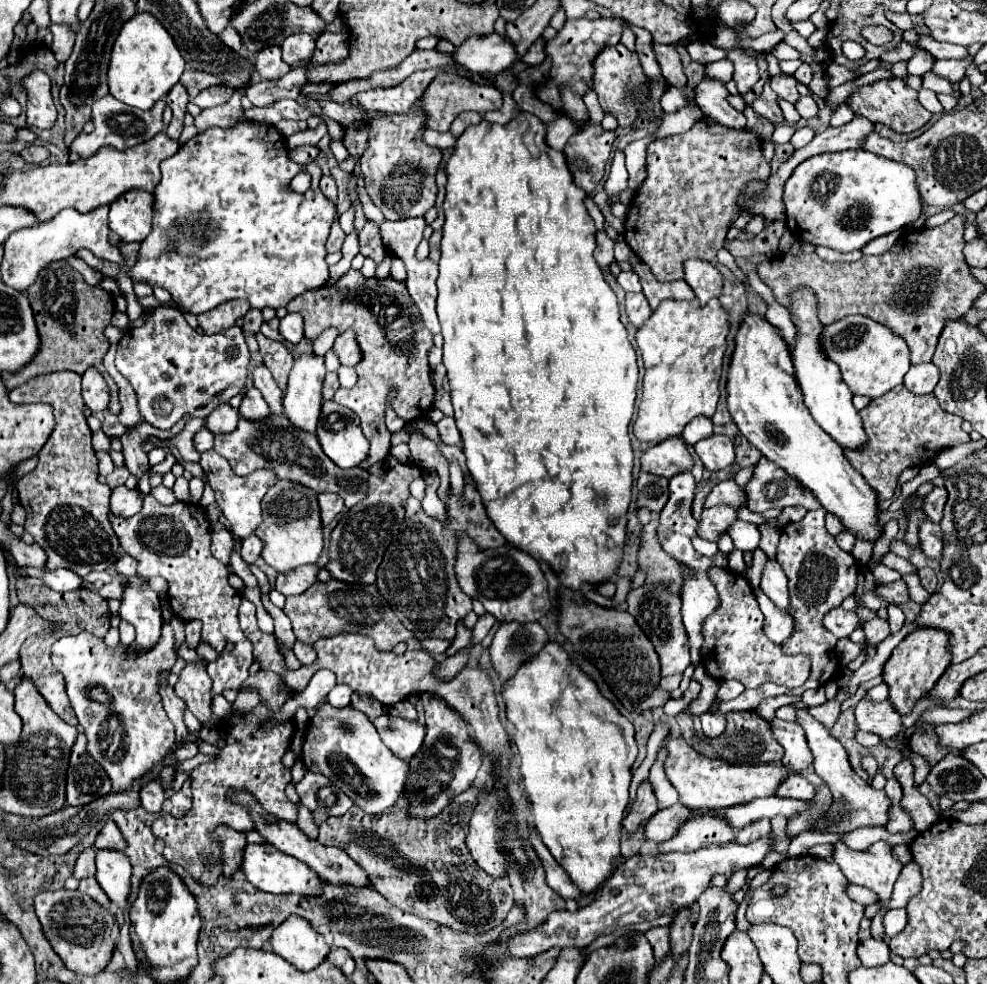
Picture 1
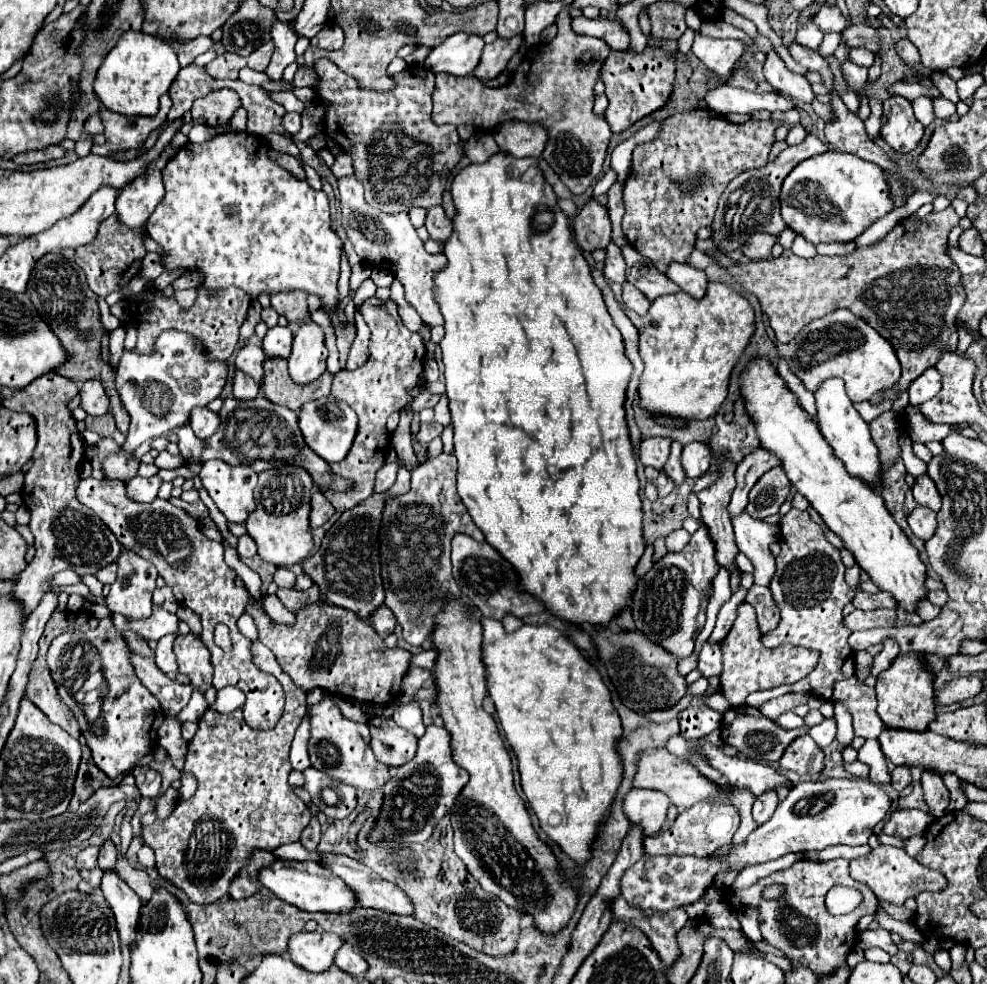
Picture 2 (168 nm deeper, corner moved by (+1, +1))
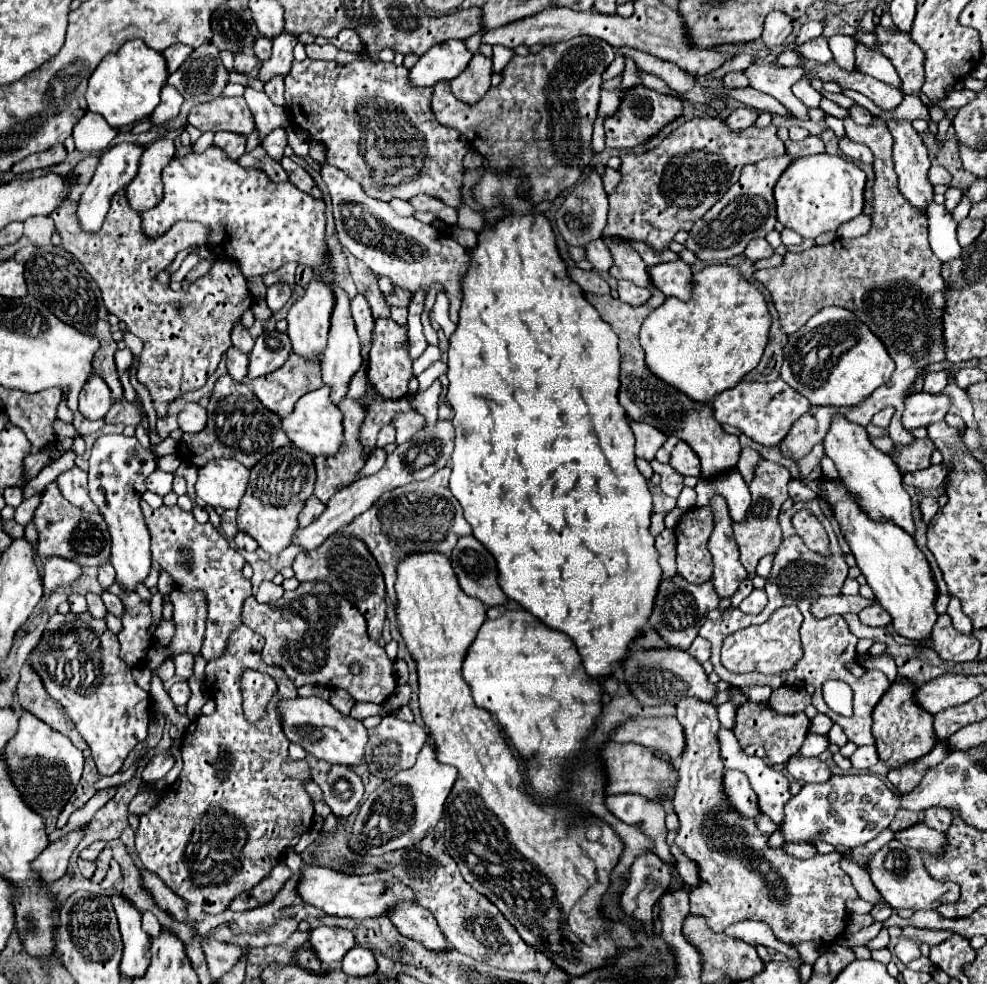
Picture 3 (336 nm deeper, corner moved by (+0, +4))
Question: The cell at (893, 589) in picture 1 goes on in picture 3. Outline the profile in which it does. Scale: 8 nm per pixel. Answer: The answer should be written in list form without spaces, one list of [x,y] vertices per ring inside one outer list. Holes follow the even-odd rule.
[[[836,595],[836,597],[820,597],[812,605],[812,613],[816,617],[828,617],[828,615],[844,615],[848,611],[858,613],[864,607],[870,607],[876,599],[864,599],[860,595]]]

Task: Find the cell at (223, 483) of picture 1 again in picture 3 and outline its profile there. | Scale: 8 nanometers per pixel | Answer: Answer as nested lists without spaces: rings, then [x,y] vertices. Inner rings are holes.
[[[214,459],[200,467],[196,495],[212,507],[238,509],[240,499],[248,487],[248,479],[250,469],[246,469],[240,461]]]

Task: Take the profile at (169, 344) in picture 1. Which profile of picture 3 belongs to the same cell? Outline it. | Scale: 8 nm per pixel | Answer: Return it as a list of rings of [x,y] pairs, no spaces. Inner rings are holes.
[[[100,435],[92,447],[90,471],[88,471],[88,489],[90,499],[100,507],[102,517],[108,523],[112,537],[112,565],[116,569],[116,583],[124,589],[126,595],[134,593],[140,583],[146,581],[152,555],[150,555],[150,535],[140,511],[140,497],[146,491],[144,481],[156,469],[156,455],[146,451],[136,435]]]

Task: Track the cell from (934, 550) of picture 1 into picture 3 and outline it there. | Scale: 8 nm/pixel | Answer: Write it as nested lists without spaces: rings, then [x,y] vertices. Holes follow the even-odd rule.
[[[924,497],[920,501],[920,511],[922,511],[924,523],[930,523],[934,519],[934,515],[938,513],[938,509],[940,509],[940,505],[938,505],[938,501],[934,497]]]

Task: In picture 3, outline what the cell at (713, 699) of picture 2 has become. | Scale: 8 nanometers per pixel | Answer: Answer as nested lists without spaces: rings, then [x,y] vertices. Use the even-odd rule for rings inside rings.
[[[682,699],[680,705],[676,705],[676,711],[676,717],[686,731],[686,749],[678,763],[678,785],[672,801],[674,811],[680,819],[676,845],[700,865],[700,883],[690,895],[690,915],[706,917],[710,929],[716,933],[724,933],[726,927],[744,919],[764,921],[766,925],[770,925],[770,929],[780,941],[794,947],[804,941],[816,941],[822,945],[842,941],[850,917],[850,911],[846,909],[846,895],[850,895],[850,899],[858,899],[858,893],[852,887],[850,877],[838,865],[840,853],[816,853],[810,859],[796,859],[786,855],[782,849],[770,849],[766,845],[766,835],[756,829],[754,819],[746,819],[734,813],[722,793],[724,765],[716,741],[716,733],[720,729],[718,707],[700,699]]]

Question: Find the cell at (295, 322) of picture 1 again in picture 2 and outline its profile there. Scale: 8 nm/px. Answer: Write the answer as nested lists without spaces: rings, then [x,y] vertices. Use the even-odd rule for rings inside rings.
[[[285,326],[269,328],[263,338],[263,352],[265,358],[289,358],[291,354],[291,330]]]

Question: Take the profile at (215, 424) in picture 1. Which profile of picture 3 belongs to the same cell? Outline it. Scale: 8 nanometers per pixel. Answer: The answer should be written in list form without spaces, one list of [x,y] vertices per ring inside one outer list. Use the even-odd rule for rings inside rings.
[[[188,403],[186,409],[180,411],[180,415],[178,415],[178,423],[180,423],[182,431],[186,431],[186,433],[198,433],[198,431],[202,431],[206,427],[208,413],[198,403]]]

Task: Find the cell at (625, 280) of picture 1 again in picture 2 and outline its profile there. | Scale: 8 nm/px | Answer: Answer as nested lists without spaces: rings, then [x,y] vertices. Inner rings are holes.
[[[613,242],[607,246],[607,258],[605,258],[603,274],[611,282],[625,284],[625,260],[621,256],[621,248],[617,248]]]

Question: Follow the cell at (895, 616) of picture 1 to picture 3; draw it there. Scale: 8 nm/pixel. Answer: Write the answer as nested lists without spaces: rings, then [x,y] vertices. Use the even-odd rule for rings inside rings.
[[[868,655],[868,659],[864,663],[860,663],[864,669],[878,669],[882,673],[886,673],[886,677],[890,681],[894,681],[898,677],[898,671],[896,671],[896,663],[892,659],[892,655]]]

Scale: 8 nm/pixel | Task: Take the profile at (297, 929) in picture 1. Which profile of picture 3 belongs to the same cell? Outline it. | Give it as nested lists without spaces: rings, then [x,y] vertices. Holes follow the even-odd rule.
[[[316,927],[310,931],[310,947],[324,967],[338,965],[354,945],[354,935],[342,927]]]

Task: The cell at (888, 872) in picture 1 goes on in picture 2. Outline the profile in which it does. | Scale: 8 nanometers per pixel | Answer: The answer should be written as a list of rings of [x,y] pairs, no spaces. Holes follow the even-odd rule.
[[[879,844],[875,850],[871,850],[867,856],[851,860],[851,876],[863,884],[867,884],[877,898],[883,898],[891,904],[901,906],[907,898],[915,898],[919,892],[941,892],[947,888],[947,878],[931,868],[921,866],[915,858],[907,856],[903,848],[895,846],[883,846]]]

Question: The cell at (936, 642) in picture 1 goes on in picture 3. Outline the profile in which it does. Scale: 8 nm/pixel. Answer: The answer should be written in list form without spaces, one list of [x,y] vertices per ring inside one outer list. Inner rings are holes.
[[[898,677],[896,681],[890,683],[888,691],[884,693],[884,699],[880,699],[880,703],[874,709],[872,735],[876,739],[876,749],[878,749],[880,759],[890,769],[926,755],[936,741],[936,733],[934,733],[934,725],[932,725],[934,719],[932,719],[932,715],[928,715],[928,711],[924,711],[922,707],[916,707],[916,703],[912,699],[912,691],[916,691],[916,685],[908,679]]]

